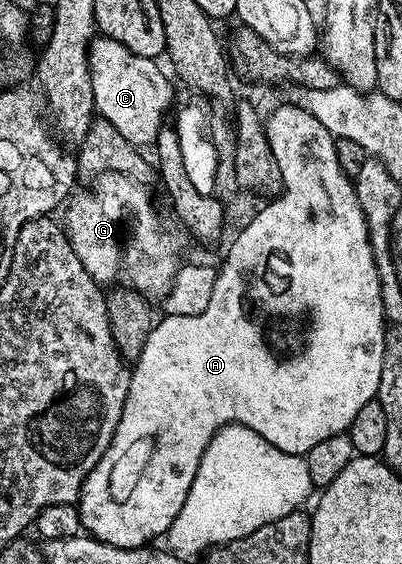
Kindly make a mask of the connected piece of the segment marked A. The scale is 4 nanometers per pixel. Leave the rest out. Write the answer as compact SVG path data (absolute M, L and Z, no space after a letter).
M288 102L288 104L282 105L281 108L274 109L272 113L267 113L264 129L266 130L266 138L272 141L274 158L278 158L278 170L282 177L282 191L275 198L269 199L272 201L233 238L232 245L229 246L228 253L224 256L224 261L218 264L214 290L210 296L210 306L206 306L206 310L202 310L202 314L164 316L153 323L150 338L146 338L146 346L142 346L142 354L134 361L134 367L131 369L132 377L130 378L130 386L126 394L122 418L114 430L114 438L110 442L106 454L102 454L102 458L94 466L94 470L90 470L90 474L84 480L84 485L80 487L78 507L80 509L81 529L87 535L95 538L95 540L101 540L115 548L143 548L151 545L153 542L159 541L156 539L159 536L161 539L167 533L168 527L174 522L174 518L178 518L178 510L182 510L182 506L186 502L186 494L190 494L190 486L194 486L194 474L198 474L198 466L202 462L202 454L206 454L206 446L210 446L210 438L214 438L214 434L219 428L225 428L228 424L241 424L250 430L254 430L254 434L262 434L262 438L266 438L266 442L270 442L270 446L274 446L286 454L304 456L306 452L310 451L312 446L317 446L318 442L323 442L326 438L330 438L332 435L338 435L340 432L347 432L350 422L354 422L354 414L358 414L358 410L362 410L362 406L366 406L366 402L377 399L380 390L380 379L382 378L382 358L384 357L384 307L382 306L382 290L378 286L378 270L374 266L374 254L370 250L370 238L366 230L366 218L362 214L362 208L358 206L358 198L356 197L356 189L353 181L348 179L338 164L336 141L328 133L326 126L322 126L322 122L318 122L318 118L314 118L314 114L302 110L294 102Z

